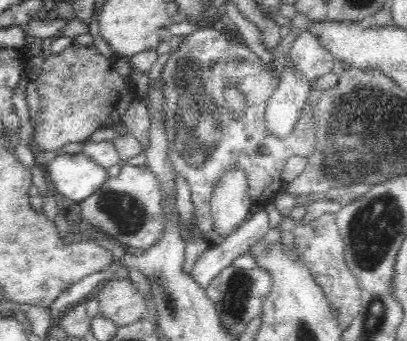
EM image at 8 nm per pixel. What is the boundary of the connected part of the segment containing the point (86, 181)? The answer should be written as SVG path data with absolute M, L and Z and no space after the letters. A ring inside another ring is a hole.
M60 155L48 163L52 185L56 187L58 199L72 199L76 203L86 201L96 193L108 179L106 169L94 159L80 155Z

